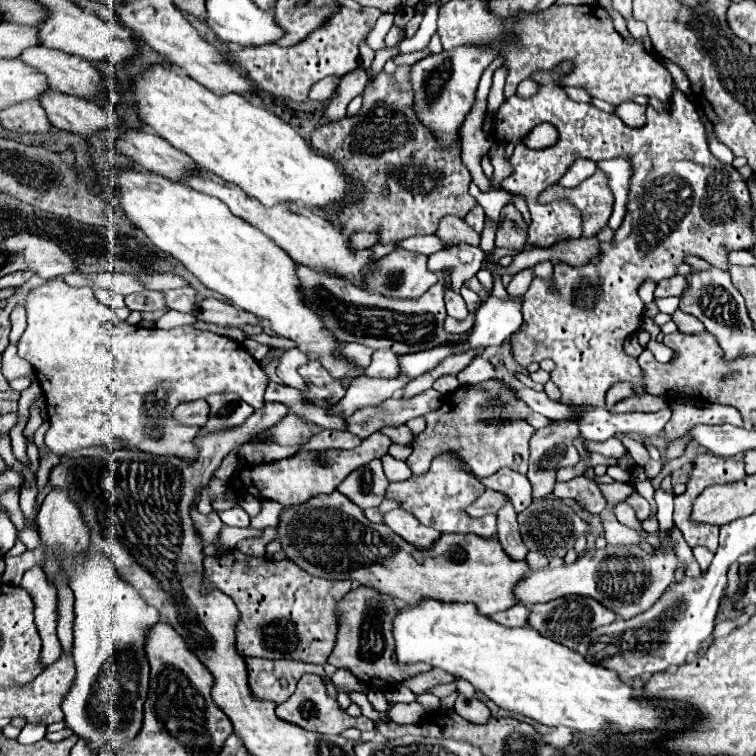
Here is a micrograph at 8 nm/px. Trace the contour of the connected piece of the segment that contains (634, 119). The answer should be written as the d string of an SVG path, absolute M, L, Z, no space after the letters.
M626 102L626 104L620 104L616 108L616 114L622 118L624 124L636 128L636 126L642 126L646 122L644 110L646 110L646 106L640 106L640 104L634 104L634 102Z

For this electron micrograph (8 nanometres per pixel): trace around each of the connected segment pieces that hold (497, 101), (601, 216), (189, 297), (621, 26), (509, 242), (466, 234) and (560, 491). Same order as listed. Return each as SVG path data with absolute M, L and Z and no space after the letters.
M496 70L494 72L494 82L492 82L492 90L488 94L488 114L494 116L500 108L500 104L504 102L504 94L502 94L502 88L504 88L504 78L506 78L506 70Z
M596 170L576 188L562 188L558 184L548 186L538 202L548 204L556 200L568 200L582 214L582 238L596 236L602 228L606 228L610 212L612 212L612 192L608 190L604 172Z
M184 286L178 290L166 290L166 306L180 312L194 312L196 308L196 290L192 286Z
M606 8L610 14L612 14L612 18L614 18L614 28L618 30L618 34L626 40L626 42L634 42L634 38L630 36L630 32L628 32L628 28L626 28L626 20L622 20L620 16L618 16L618 12L612 12L612 8Z
M506 204L500 214L500 226L496 232L496 246L516 252L532 250L528 244L528 224L514 204Z
M447 215L443 217L436 230L436 236L444 243L444 249L449 249L461 242L472 246L479 245L479 234L474 232L463 218Z
M584 476L572 478L570 482L564 482L564 484L558 482L554 486L552 494L556 498L574 498L576 502L584 504L584 508L592 514L600 514L606 508L606 498L598 490L598 486L592 480L584 478Z

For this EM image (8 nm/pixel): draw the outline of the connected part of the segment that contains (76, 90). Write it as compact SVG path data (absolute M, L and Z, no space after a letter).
M30 46L28 50L20 52L20 60L42 72L48 78L52 90L82 98L96 98L104 88L98 70L80 56L46 46Z

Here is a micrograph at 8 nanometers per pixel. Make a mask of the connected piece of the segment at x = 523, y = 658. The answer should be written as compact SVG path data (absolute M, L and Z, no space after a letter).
M422 598L416 604L406 604L398 608L392 620L396 658L402 664L424 662L432 668L450 672L456 678L468 680L476 690L486 694L494 704L504 710L524 714L546 726L568 726L578 732L608 730L612 734L632 734L642 730L664 730L664 720L668 714L662 708L652 706L650 700L634 698L632 688L618 680L618 674L602 666L586 662L576 650L570 650L534 628L506 628L492 618L478 612L474 604L460 602L440 602L434 598Z

